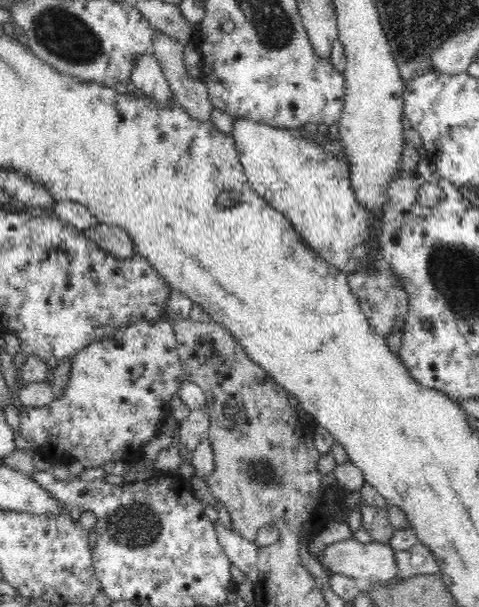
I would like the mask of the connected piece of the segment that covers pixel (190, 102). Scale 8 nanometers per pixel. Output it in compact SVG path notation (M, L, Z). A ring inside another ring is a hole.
M156 32L149 51L160 62L177 104L181 105L192 119L199 123L211 124L210 117L215 107L210 100L206 84L200 78L194 79L186 72L182 60L183 45L175 39L168 38L166 34Z

